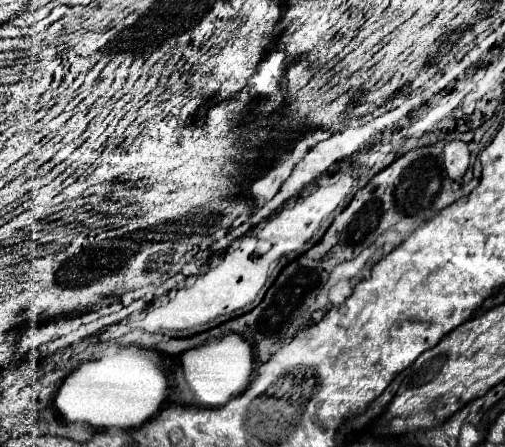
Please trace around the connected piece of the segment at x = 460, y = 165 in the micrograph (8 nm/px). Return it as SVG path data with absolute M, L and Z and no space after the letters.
M450 141L444 147L444 165L450 179L460 179L470 165L470 149L464 141Z

